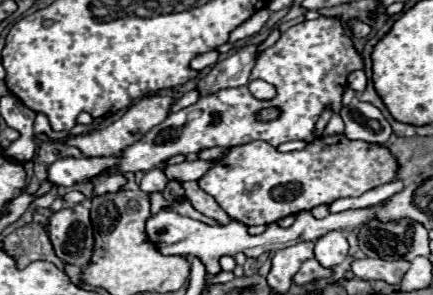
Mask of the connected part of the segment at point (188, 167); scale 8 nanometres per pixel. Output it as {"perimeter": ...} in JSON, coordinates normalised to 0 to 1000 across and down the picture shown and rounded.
{"perimeter":[[[450,542],[450,549],[423,549],[404,563],[381,563],[381,590],[390,610],[460,610],[492,549],[483,542]]]}

